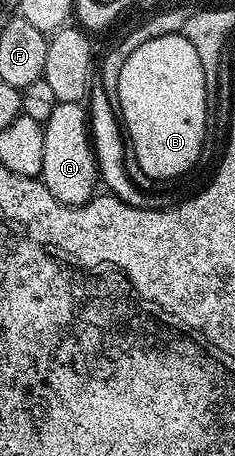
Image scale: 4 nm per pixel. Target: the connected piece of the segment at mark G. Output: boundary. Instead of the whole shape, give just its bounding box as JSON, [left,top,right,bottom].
[40,103,100,204]

